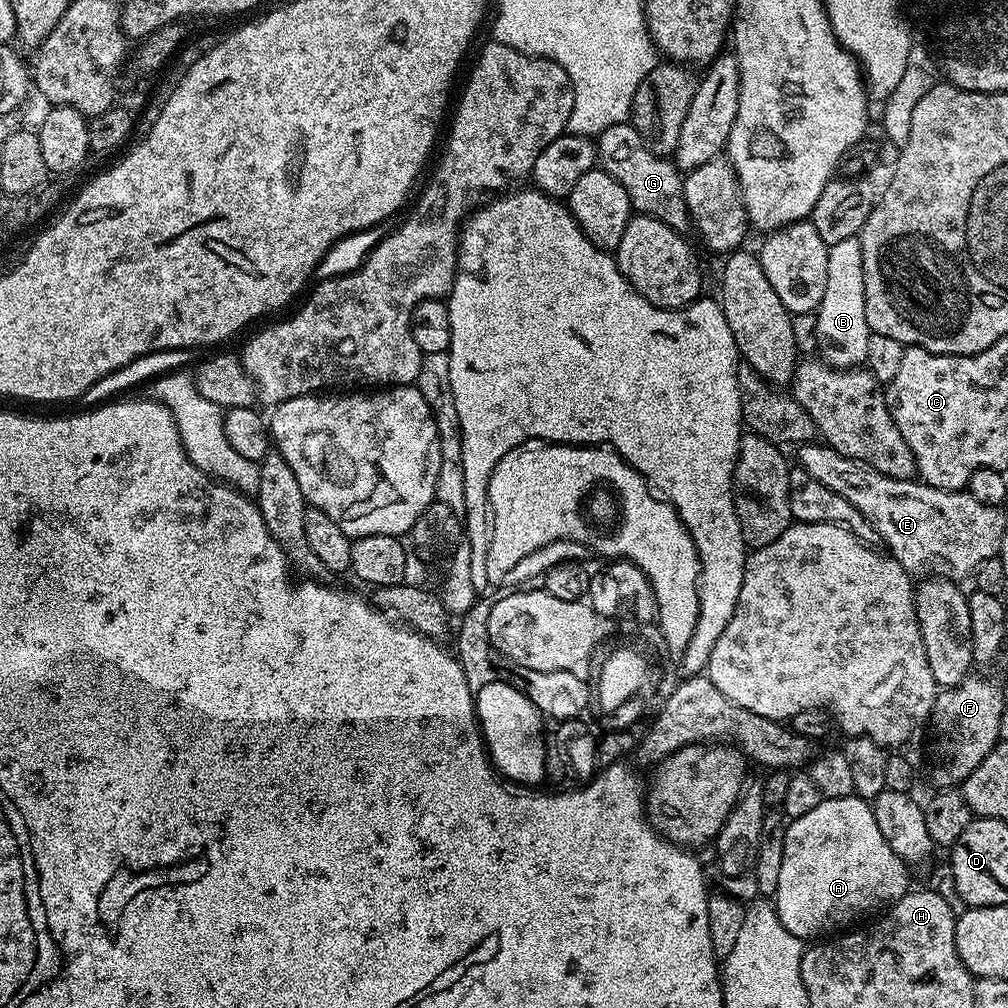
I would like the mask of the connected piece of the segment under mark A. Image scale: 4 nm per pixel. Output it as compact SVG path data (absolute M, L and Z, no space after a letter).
M855 794L846 798L821 799L820 804L810 810L810 814L795 817L785 827L782 870L778 874L774 897L776 913L782 926L786 926L790 934L797 936L801 942L808 942L828 934L823 932L828 932L831 928L843 929L848 926L843 924L848 924L883 904L895 905L896 901L910 891L908 872L909 865L898 854L894 854L894 850L890 850L890 842L882 838L882 830L878 830L878 822L874 822L869 801Z

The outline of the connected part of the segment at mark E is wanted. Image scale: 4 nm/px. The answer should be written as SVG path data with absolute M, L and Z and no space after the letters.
M809 442L799 445L800 460L799 467L810 474L810 478L818 478L822 486L830 486L834 494L842 494L866 522L876 532L877 537L882 541L883 547L887 549L893 558L907 570L908 575L913 578L924 578L929 575L928 568L935 564L945 564L952 572L975 573L976 567L986 558L994 558L1000 555L1002 546L1002 534L1006 531L1004 524L1004 508L995 504L983 504L978 502L966 490L958 492L947 492L941 488L935 488L929 484L921 482L919 479L899 480L883 476L878 470L874 470L870 465L864 464L861 460L846 458L838 454L830 445L823 442Z

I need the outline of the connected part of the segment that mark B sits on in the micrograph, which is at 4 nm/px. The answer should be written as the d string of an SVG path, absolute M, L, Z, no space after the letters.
M857 237L846 238L846 242L831 245L826 262L826 294L822 294L822 302L814 313L816 319L816 336L820 339L820 352L825 364L834 368L859 368L866 358L866 342L868 341L868 323L866 322L866 286L862 274L862 246Z

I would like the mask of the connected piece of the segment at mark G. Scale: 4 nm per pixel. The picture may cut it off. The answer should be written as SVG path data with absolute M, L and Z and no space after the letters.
M631 122L610 126L595 137L594 143L598 167L619 182L622 190L626 190L633 213L652 216L681 234L692 228L692 219L686 206L684 176L680 169L669 157L657 156L652 152Z

